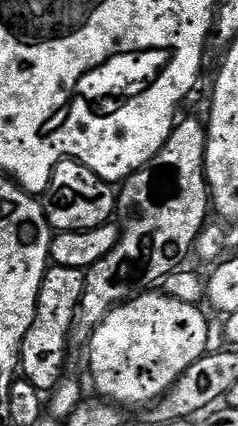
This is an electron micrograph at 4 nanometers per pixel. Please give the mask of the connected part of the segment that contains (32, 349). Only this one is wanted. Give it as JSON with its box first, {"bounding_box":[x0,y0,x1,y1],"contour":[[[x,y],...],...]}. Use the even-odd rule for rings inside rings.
{"bounding_box":[20,264,86,391],"contour":[[[51,264],[40,283],[40,295],[32,327],[24,335],[20,350],[20,373],[39,391],[52,391],[62,380],[66,369],[66,349],[71,348],[70,330],[76,324],[78,300],[86,290],[85,272],[76,267]],[[66,369],[66,370],[65,370]]]}

